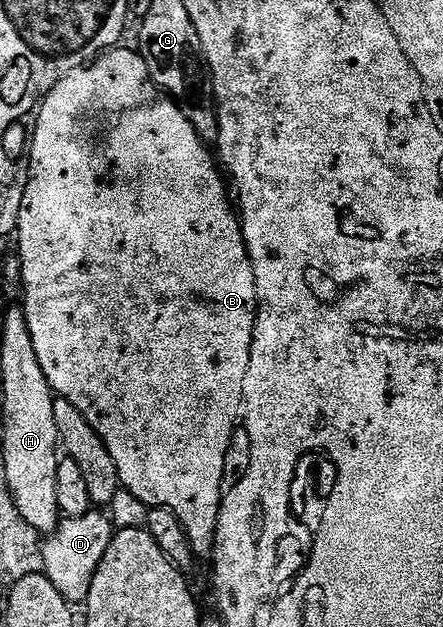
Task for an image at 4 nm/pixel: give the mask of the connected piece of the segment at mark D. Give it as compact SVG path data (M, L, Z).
M90 512L78 518L65 518L53 531L51 537L42 541L43 564L48 568L47 573L52 578L57 591L70 604L88 603L88 582L93 579L93 573L99 568L99 564L113 539L115 526L112 526L101 514L104 513Z

